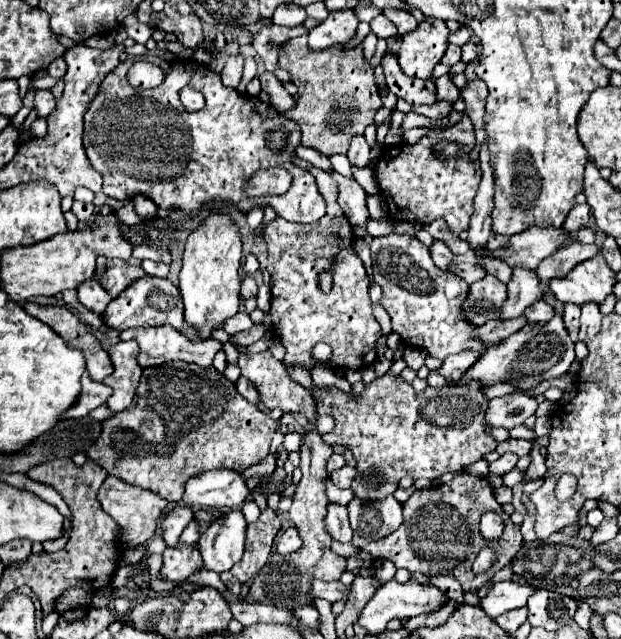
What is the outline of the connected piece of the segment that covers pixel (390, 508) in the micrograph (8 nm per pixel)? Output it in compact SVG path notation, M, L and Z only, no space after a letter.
M394 496L382 500L358 500L348 504L350 526L354 530L352 544L362 550L364 544L392 534L402 524L402 504Z

